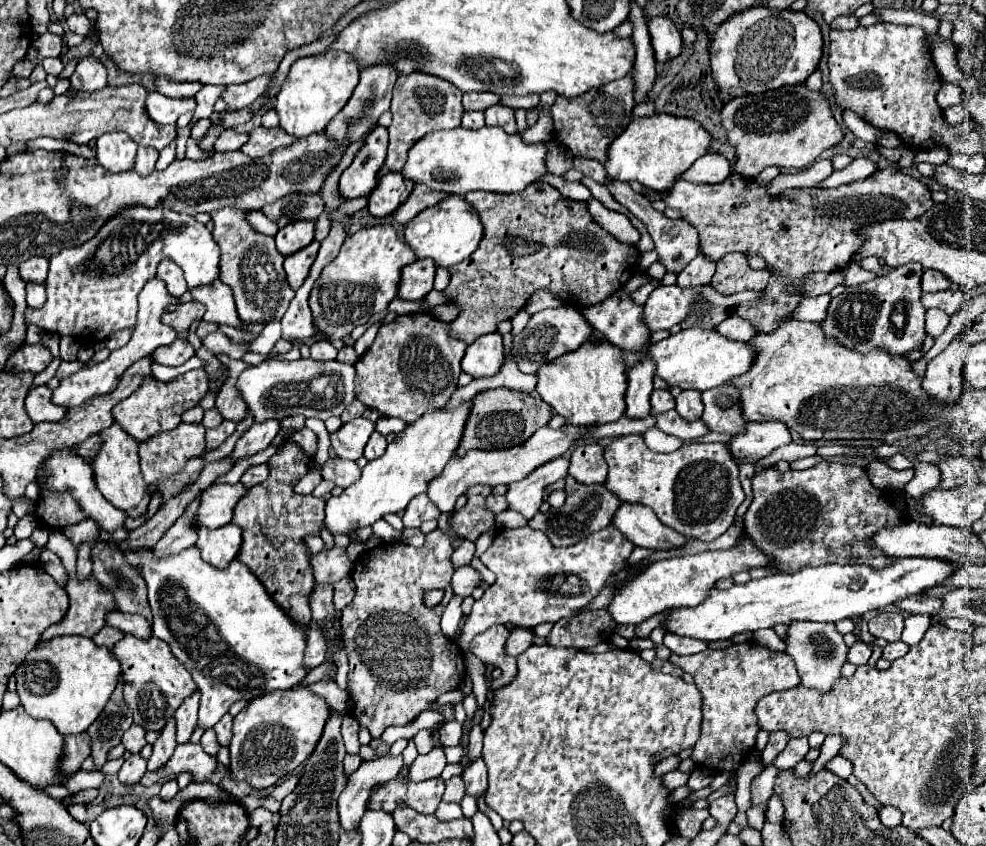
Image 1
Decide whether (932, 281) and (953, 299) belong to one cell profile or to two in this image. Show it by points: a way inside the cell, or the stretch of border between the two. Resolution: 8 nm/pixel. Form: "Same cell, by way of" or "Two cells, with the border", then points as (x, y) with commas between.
Two cells, with the border (922, 291), (928, 293), (940, 292), (941, 290), (950, 290), (953, 288), (953, 286)

